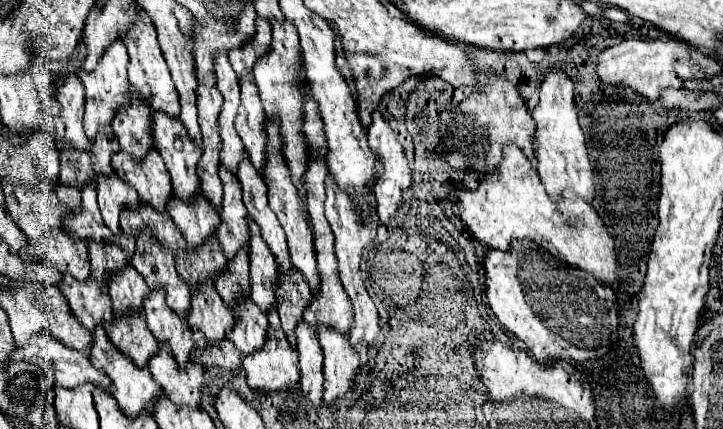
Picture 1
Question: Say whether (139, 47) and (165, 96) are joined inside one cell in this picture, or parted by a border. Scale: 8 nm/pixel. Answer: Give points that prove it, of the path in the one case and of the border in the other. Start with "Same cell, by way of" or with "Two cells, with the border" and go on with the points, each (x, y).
Same cell, by way of (150, 73)

